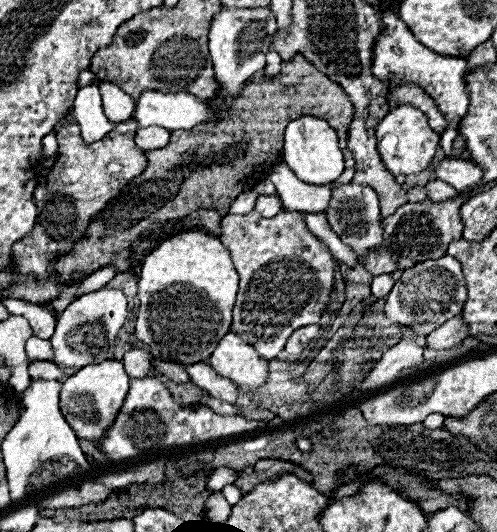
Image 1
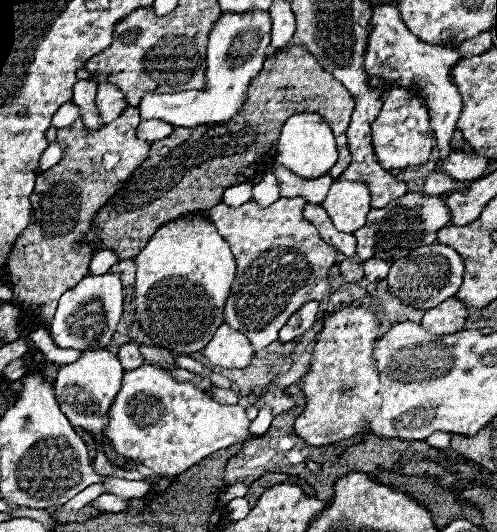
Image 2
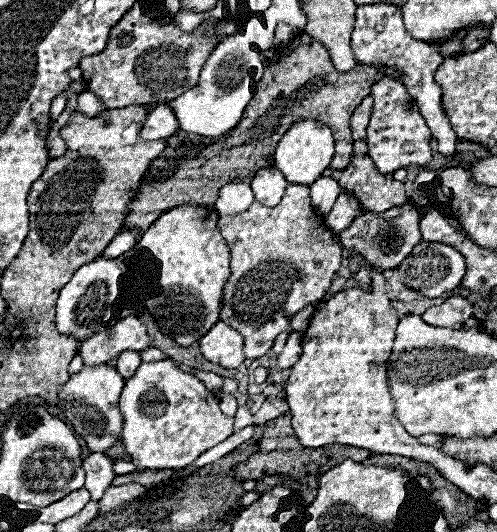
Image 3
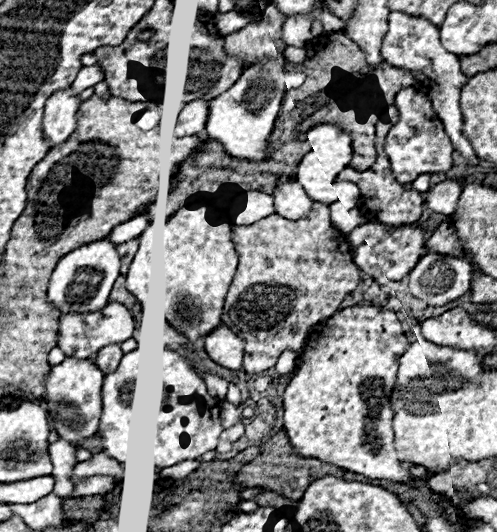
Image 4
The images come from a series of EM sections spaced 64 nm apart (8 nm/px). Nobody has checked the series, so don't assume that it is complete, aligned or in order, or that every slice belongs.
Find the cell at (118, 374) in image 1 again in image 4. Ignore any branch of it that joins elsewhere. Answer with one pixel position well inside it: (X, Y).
(74, 389)

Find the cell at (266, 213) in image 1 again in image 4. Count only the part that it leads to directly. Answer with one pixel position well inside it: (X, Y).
(292, 204)

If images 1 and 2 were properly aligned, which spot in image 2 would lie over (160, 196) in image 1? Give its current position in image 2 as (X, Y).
(157, 187)

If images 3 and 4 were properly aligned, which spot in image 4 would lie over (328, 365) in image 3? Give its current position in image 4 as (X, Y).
(329, 384)

